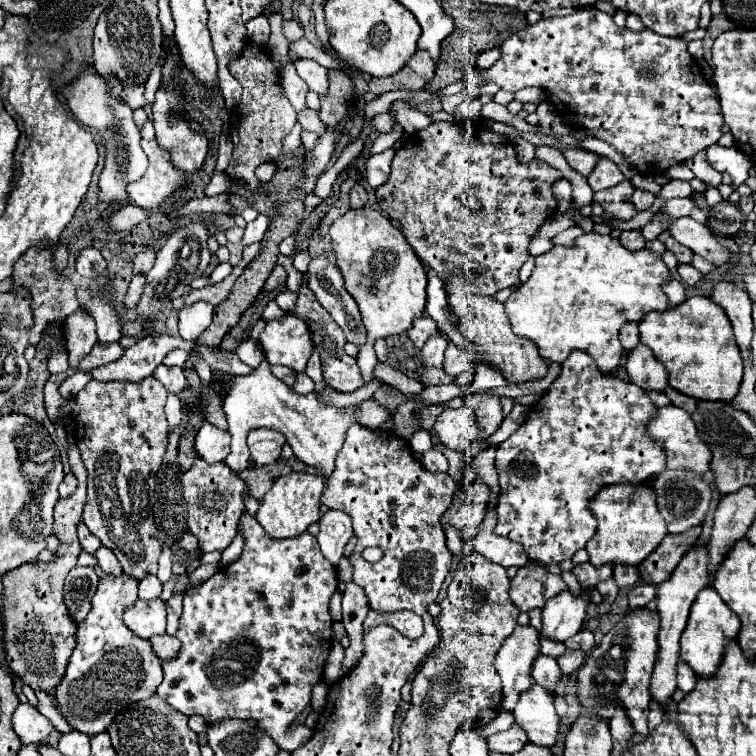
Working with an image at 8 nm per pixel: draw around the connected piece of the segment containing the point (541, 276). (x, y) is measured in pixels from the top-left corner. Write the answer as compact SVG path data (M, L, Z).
M583 234L575 240L573 248L553 246L549 252L537 256L535 262L537 264L529 280L505 300L505 310L513 332L533 340L539 348L539 354L551 362L563 364L573 350L583 350L597 362L601 372L613 372L623 354L623 346L617 338L623 322L639 322L647 312L665 310L669 306L667 296L659 288L669 278L669 270L663 260L651 254L647 248L633 254L611 236Z

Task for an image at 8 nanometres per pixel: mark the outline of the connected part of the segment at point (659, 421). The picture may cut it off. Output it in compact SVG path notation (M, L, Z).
M673 404L657 408L657 414L647 424L647 434L653 440L663 444L663 450L665 450L665 456L667 456L667 468L685 468L687 466L687 468L693 468L693 472L701 472L701 474L705 474L709 470L711 452L699 440L695 424L685 410L673 406Z

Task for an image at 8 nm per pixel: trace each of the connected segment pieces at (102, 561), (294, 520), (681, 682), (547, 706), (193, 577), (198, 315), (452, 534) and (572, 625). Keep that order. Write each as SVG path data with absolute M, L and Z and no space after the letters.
M103 546L103 548L99 548L99 550L95 552L95 558L99 560L99 566L101 566L101 570L103 570L105 574L111 574L111 576L121 576L121 574L123 574L117 556L113 556L113 550L109 550L109 548Z
M291 472L287 476L279 476L271 490L261 500L257 520L265 528L271 538L295 538L307 530L309 524L319 522L319 506L325 490L325 482L321 476L311 476L305 472Z
M679 656L679 660L677 660L677 686L683 692L689 692L689 688L693 686L693 680L695 680L693 668Z
M539 684L521 692L513 710L515 722L527 732L529 740L539 746L553 746L559 732L559 718L553 708L553 694Z
M218 563L200 565L189 575L189 584L193 587L202 584L219 570L220 567Z
M195 302L179 312L179 334L185 340L197 340L213 320L213 304Z
M447 526L445 532L447 532L447 546L449 546L449 550L453 554L461 554L461 550L463 550L463 538L461 538L461 534L453 526Z
M569 590L561 592L561 596L555 596L551 604L545 604L543 608L543 624L541 624L541 636L553 638L557 642L565 642L567 638L575 636L585 620L587 610L587 598L575 598Z

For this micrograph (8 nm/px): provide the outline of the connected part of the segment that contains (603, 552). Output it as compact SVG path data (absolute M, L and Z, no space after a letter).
M621 484L601 488L597 496L593 496L593 514L597 514L597 532L587 542L585 550L589 552L589 562L593 566L603 564L625 564L637 566L641 564L667 536L665 522L657 512L657 502L653 490L647 484Z

